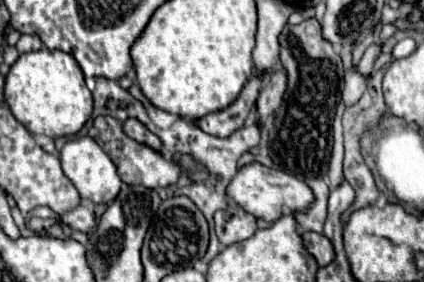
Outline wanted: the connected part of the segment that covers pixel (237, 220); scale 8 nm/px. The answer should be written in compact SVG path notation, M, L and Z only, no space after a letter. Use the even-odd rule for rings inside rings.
M228 205L222 211L216 211L214 215L216 221L216 235L220 239L222 245L234 245L238 241L246 241L250 239L256 231L256 217L244 209L240 209L240 205Z

